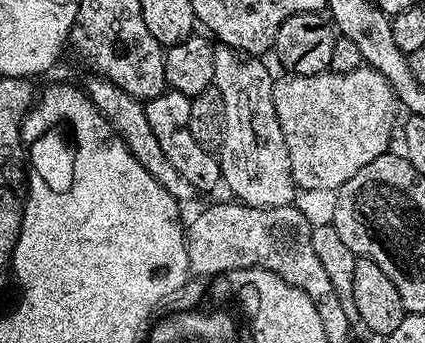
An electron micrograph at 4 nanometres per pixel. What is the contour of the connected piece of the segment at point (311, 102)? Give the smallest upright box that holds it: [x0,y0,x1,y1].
[273,68,398,192]

